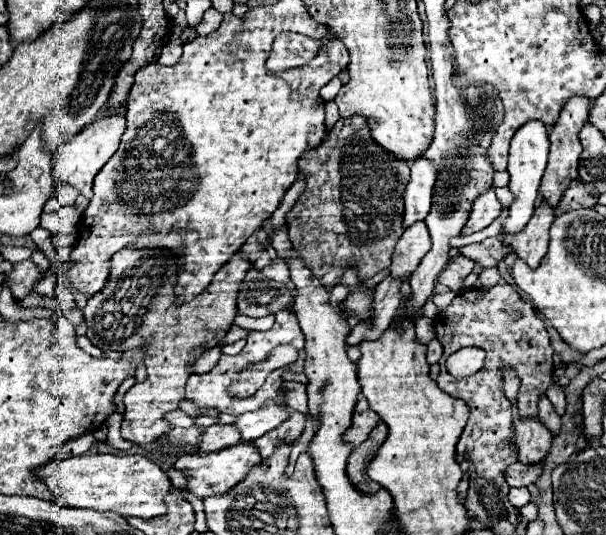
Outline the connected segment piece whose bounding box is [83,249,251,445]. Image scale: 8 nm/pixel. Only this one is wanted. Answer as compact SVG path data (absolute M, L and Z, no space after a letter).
M121 249L119 253L113 255L109 283L103 291L99 291L97 295L93 295L87 301L87 305L83 309L83 317L87 323L85 335L99 349L125 351L125 349L133 349L133 347L145 347L143 363L147 367L147 379L143 383L135 383L123 397L123 403L125 403L125 417L121 423L123 439L127 439L131 443L139 443L139 445L151 443L151 441L159 439L169 429L169 423L163 419L169 411L177 409L179 401L183 401L183 397L185 397L185 383L187 383L189 375L193 373L193 365L197 361L195 351L199 351L199 349L207 351L207 349L215 347L227 335L229 327L233 325L233 319L237 315L235 297L239 293L241 281L249 267L251 267L251 263L243 261L241 251L235 253L233 259L229 263L225 263L221 267L221 271L217 271L211 285L201 295L197 295L189 303L175 305L173 285L177 281L177 269L179 269L175 255L171 255L165 249Z

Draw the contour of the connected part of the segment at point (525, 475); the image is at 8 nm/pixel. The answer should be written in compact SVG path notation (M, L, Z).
M515 463L511 467L505 469L505 479L507 479L507 485L509 487L527 487L531 483L535 483L541 475L541 469L543 465L521 465L521 463Z

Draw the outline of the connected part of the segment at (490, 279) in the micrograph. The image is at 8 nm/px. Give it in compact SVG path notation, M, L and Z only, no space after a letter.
M496 267L484 268L482 273L478 276L476 288L490 289L498 283L500 278L499 271Z

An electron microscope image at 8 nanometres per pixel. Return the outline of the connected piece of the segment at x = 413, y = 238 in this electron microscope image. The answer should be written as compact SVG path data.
M417 221L413 227L405 229L401 239L397 241L393 263L389 267L391 275L395 279L409 279L429 249L431 249L429 231L423 221Z

